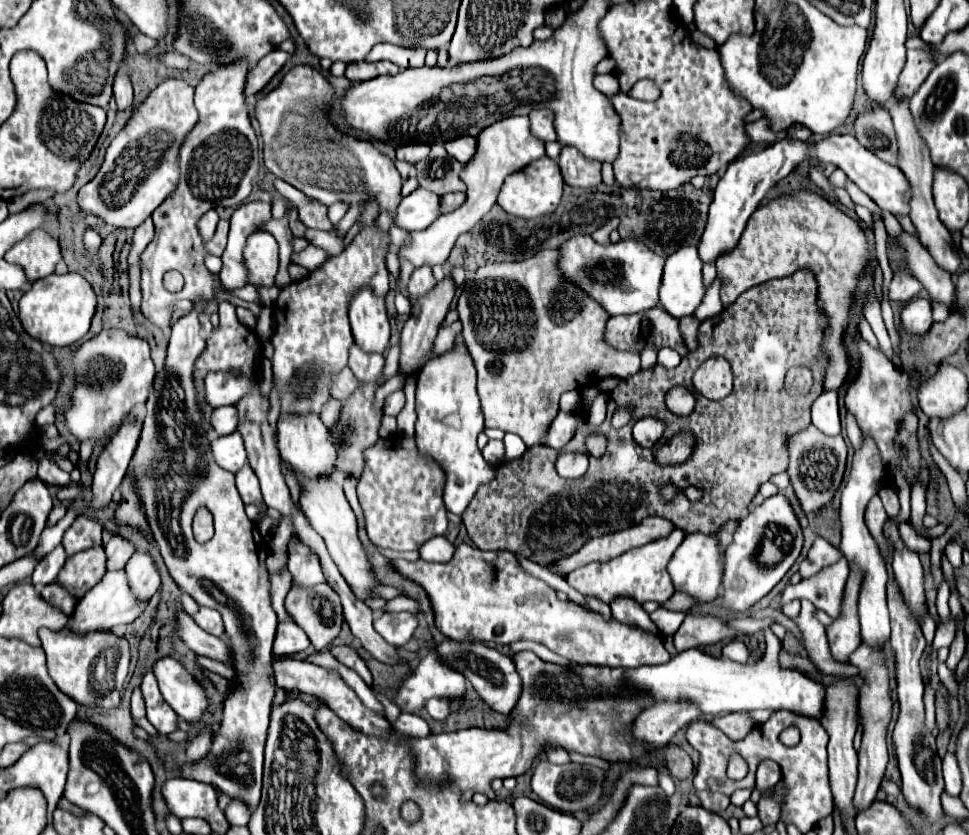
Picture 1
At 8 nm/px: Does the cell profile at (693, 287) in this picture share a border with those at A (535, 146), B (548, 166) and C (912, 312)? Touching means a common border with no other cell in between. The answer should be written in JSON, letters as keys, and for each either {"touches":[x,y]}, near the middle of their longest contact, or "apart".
{"A":"apart","B":"apart","C":"apart"}

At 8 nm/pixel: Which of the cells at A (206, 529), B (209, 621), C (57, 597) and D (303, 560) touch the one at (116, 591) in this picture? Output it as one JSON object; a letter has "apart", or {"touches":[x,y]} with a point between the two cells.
{"A":"apart","B":"apart","C":{"touches":[74,608]},"D":"apart"}

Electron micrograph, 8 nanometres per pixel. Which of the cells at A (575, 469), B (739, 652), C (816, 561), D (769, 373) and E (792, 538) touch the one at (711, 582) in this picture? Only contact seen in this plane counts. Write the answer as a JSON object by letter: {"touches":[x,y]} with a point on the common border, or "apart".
{"A":"apart","B":"apart","C":"apart","D":{"touches":[701,532]},"E":{"touches":[722,573]}}

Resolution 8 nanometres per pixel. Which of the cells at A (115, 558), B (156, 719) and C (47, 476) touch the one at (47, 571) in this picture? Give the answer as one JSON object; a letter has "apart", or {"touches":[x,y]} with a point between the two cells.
{"A":"apart","B":"apart","C":"apart"}

